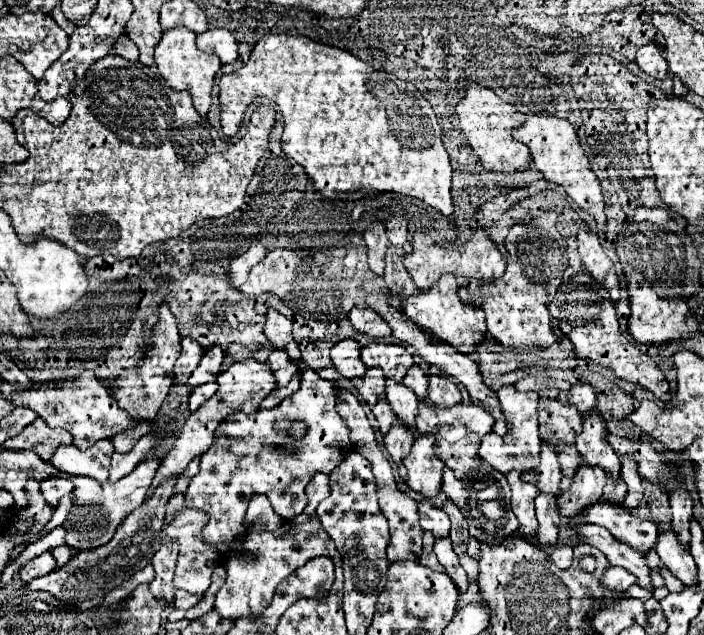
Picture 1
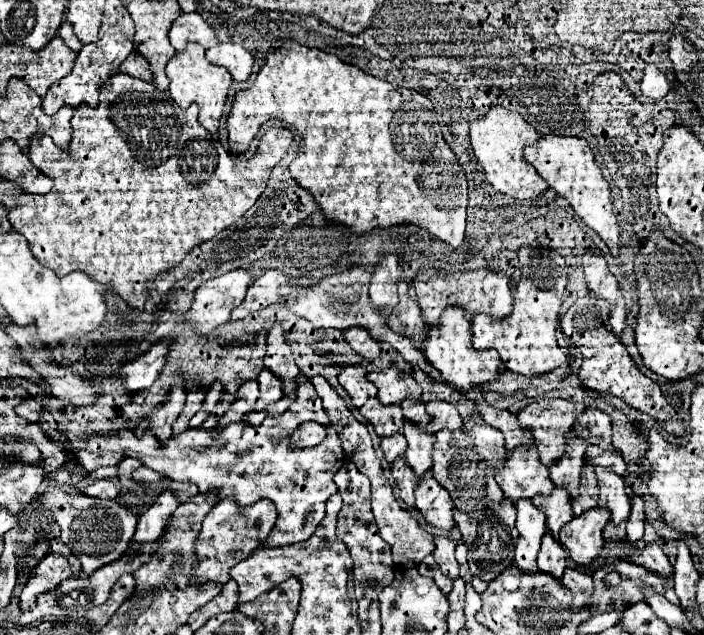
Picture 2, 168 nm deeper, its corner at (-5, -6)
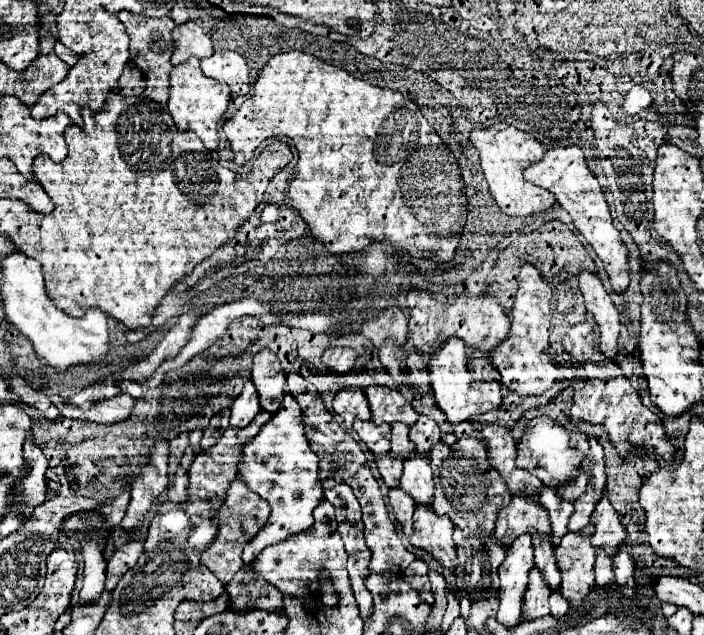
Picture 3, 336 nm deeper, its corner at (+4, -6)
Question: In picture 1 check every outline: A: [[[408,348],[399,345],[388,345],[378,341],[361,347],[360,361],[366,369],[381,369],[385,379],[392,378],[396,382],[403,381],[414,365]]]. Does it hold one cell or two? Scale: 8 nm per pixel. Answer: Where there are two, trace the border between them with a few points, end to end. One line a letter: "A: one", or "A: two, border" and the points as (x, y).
A: one

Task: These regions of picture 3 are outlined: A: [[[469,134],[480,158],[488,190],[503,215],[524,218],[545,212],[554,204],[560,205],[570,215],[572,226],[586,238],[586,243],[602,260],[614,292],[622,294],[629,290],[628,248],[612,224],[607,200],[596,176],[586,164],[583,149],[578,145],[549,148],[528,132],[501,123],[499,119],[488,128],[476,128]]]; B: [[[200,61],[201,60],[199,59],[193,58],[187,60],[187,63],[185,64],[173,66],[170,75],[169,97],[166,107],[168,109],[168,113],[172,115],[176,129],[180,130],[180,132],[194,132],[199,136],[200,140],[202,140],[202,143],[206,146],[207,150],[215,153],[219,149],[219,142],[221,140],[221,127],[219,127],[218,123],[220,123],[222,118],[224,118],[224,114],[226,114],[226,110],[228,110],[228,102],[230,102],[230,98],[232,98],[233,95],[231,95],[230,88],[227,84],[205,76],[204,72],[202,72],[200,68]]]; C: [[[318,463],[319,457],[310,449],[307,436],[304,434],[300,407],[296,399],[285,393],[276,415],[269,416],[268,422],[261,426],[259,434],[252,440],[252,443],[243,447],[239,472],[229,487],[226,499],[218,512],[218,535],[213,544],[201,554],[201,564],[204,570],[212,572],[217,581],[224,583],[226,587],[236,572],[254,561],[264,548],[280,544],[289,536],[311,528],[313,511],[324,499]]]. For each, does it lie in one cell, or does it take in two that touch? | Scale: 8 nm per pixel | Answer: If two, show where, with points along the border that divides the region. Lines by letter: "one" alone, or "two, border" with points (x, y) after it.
A: two, border (550, 148), (541, 159), (526, 167), (522, 175), (528, 182), (547, 189), (557, 203)
B: one
C: two, border (237, 477), (270, 507), (264, 525), (243, 548), (241, 559), (244, 565)

